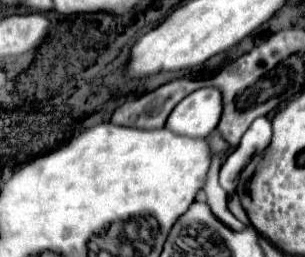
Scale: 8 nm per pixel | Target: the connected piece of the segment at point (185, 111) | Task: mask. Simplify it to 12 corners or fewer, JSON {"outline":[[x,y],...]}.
{"outline":[[198,89],[166,127],[204,139],[220,121],[218,89]]}

